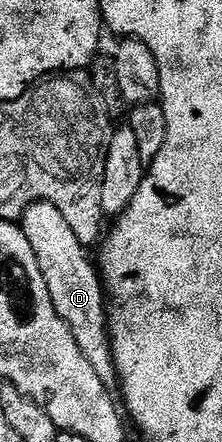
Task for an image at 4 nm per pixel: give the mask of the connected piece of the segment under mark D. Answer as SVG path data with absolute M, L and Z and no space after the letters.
M36 201L25 211L22 228L26 239L30 239L30 247L34 247L34 255L38 255L38 267L42 271L42 279L46 279L46 287L50 291L50 299L54 303L54 311L70 327L74 341L82 347L90 365L98 374L98 379L109 387L118 381L116 359L113 353L112 330L108 327L110 302L106 296L104 282L97 266L88 258L89 250L74 235L74 227L66 223L62 211L49 201Z

